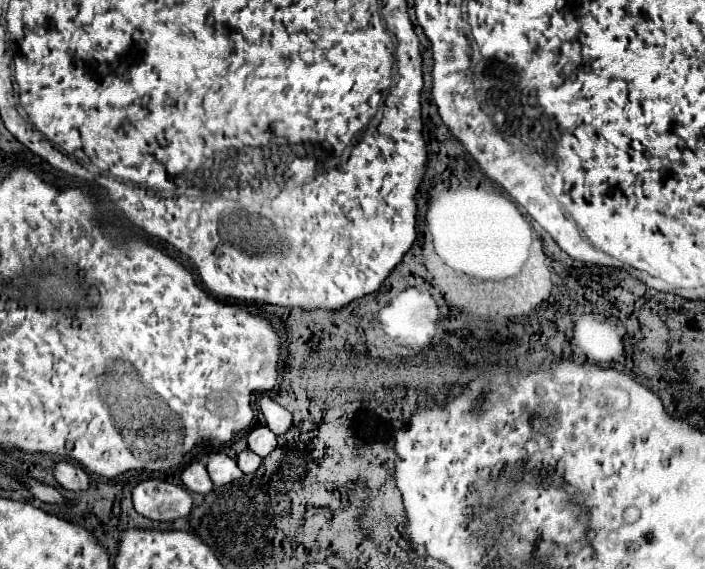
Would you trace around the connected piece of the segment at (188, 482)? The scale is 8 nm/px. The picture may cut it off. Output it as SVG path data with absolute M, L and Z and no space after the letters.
M193 461L191 465L187 465L183 469L181 481L183 481L185 489L189 489L193 493L209 493L213 489L213 481L209 479L205 465L201 465L199 461Z

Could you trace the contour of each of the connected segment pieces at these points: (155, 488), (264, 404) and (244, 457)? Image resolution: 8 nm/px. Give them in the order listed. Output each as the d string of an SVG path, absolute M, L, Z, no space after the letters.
M163 479L141 481L131 495L135 511L155 521L175 521L179 517L187 517L193 505L191 495L183 487Z
M261 395L259 397L259 407L267 419L267 427L275 433L275 435L281 435L285 433L291 423L293 423L293 417L287 409L283 409L281 405L277 405L269 395Z
M245 449L245 451L241 451L237 455L237 465L239 465L239 469L243 473L251 473L251 471L255 471L261 465L261 457L255 455L255 453L251 453L249 449Z

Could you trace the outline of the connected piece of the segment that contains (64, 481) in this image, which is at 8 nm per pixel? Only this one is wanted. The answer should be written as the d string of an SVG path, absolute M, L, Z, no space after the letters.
M59 461L53 469L53 475L57 479L57 483L65 489L71 491L81 491L89 487L89 477L83 469L79 469L79 465L69 463L69 461Z

